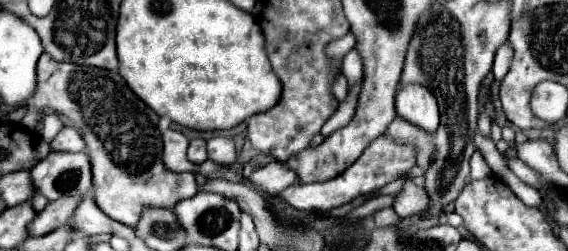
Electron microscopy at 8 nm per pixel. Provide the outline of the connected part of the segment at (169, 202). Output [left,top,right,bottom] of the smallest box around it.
[28,54,196,226]

